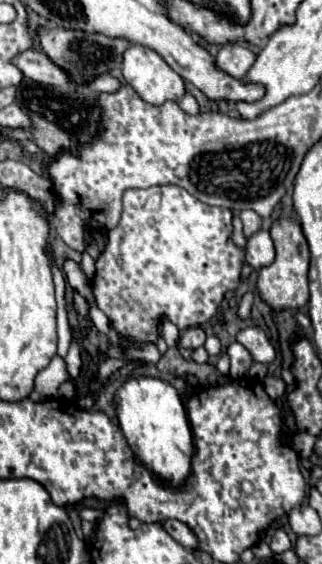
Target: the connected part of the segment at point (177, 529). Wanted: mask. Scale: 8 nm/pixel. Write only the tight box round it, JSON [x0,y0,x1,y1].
[164,520,198,548]

